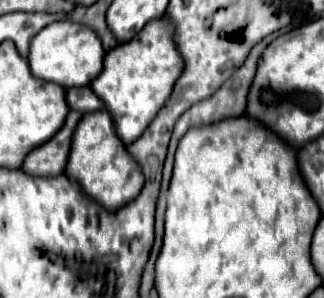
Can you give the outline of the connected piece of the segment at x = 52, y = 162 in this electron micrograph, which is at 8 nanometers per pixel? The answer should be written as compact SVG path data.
M71 111L67 115L63 129L53 139L49 139L47 143L43 143L41 147L33 149L27 155L27 159L23 163L23 171L31 173L31 175L39 175L39 177L65 173L65 163L69 159L73 131L75 131L81 115L83 115L81 111Z

